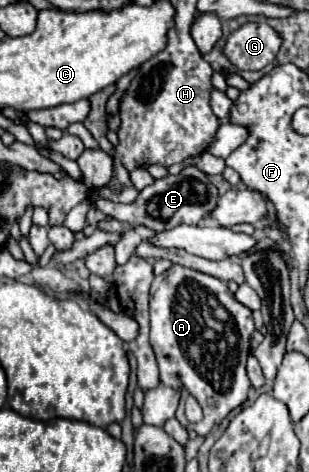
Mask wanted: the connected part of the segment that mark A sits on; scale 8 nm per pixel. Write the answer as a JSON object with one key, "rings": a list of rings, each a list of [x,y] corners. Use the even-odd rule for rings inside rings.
{"rings":[[[172,265],[166,273],[158,275],[150,287],[150,345],[158,359],[160,383],[180,389],[180,405],[176,411],[176,419],[188,431],[196,431],[200,437],[206,437],[214,425],[218,425],[232,409],[242,405],[252,389],[246,377],[246,357],[250,353],[250,335],[254,331],[252,311],[236,301],[234,293],[230,293],[228,285],[212,275],[186,269],[182,265]],[[186,395],[194,395],[204,409],[204,419],[200,423],[188,423],[184,415]],[[208,399],[216,399],[216,405],[208,405]]]}

